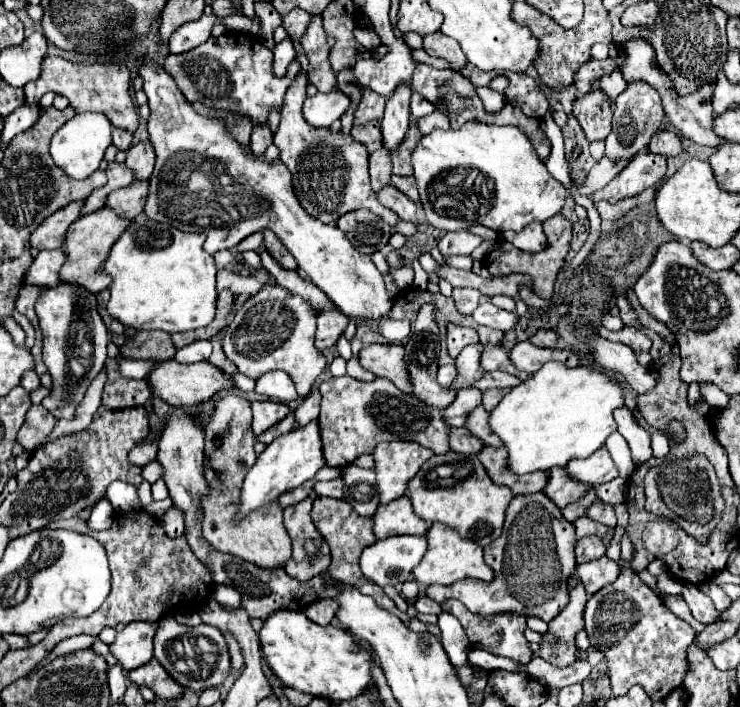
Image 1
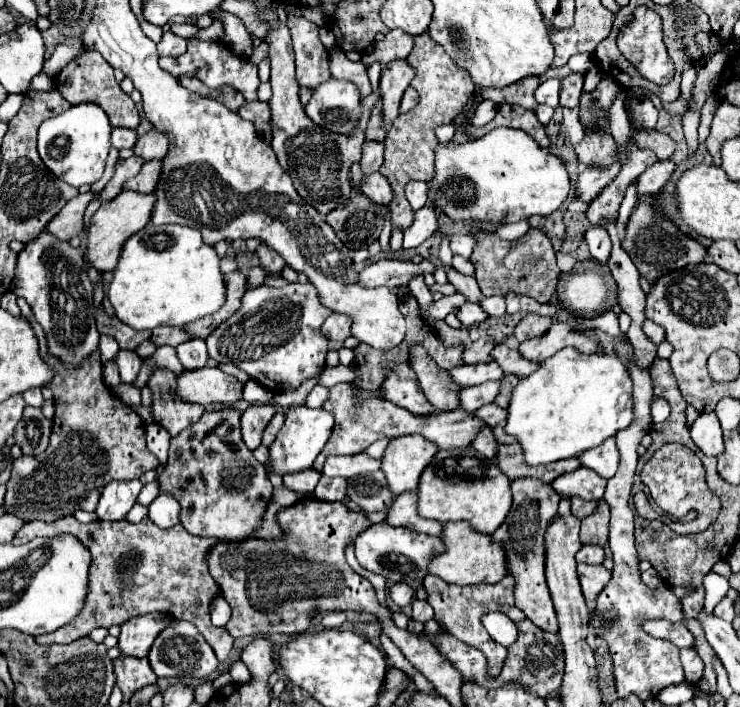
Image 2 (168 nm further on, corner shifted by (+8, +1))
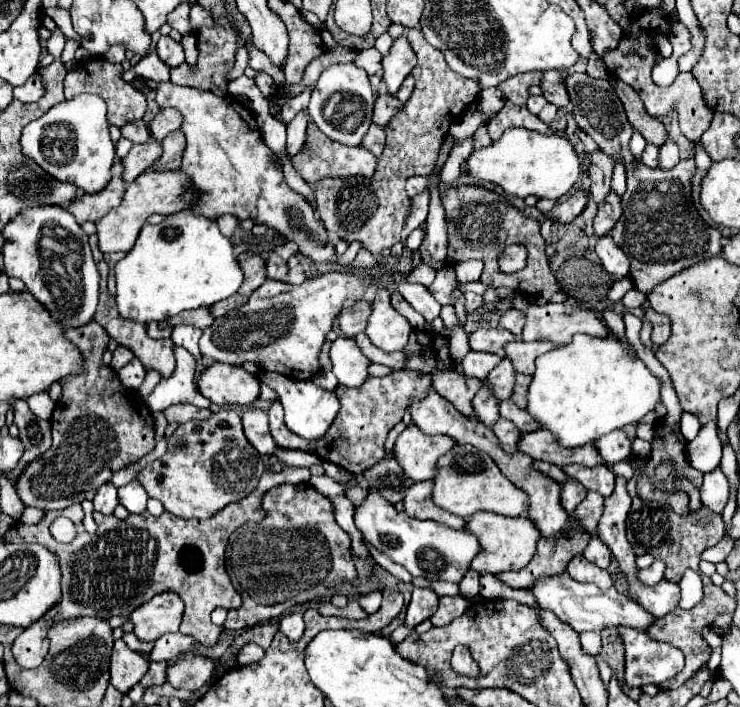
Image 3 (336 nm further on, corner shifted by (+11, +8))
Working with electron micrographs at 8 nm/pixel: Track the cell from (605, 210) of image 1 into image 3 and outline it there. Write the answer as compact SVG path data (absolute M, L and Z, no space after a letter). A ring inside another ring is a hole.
M668 140L662 148L660 148L660 162L658 162L658 168L660 170L670 170L670 168L674 168L676 164L678 164L678 146L672 142L672 140Z

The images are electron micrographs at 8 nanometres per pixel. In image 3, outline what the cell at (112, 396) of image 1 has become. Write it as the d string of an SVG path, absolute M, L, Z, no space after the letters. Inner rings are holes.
M174 404L170 408L164 410L164 416L168 420L168 424L182 424L188 420L202 420L210 416L208 408L196 408L192 404Z

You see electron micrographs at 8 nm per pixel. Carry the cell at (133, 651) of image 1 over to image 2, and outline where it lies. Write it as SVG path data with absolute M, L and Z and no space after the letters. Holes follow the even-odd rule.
M147 613L123 623L119 635L119 647L123 655L147 657L153 641L169 625L169 621L169 613Z

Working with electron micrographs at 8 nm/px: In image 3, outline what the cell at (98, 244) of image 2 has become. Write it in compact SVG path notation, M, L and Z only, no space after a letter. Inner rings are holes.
M144 172L138 176L124 192L124 200L118 208L112 208L108 216L104 216L100 222L96 222L96 234L98 234L98 246L100 252L128 252L132 244L136 242L136 236L140 228L146 224L146 218L152 214L176 214L184 210L188 204L180 198L184 190L188 188L188 176L182 172Z

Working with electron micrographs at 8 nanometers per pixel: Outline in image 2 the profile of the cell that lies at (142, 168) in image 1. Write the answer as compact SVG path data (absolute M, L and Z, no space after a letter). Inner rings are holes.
M151 129L149 133L145 133L143 137L139 137L135 149L133 149L139 157L143 157L145 161L151 159L163 159L169 151L169 137L157 129Z

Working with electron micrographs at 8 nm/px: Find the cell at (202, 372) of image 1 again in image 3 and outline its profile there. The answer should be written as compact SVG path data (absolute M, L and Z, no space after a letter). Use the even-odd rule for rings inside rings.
M214 362L198 374L198 390L216 406L250 404L258 398L260 380L242 366Z

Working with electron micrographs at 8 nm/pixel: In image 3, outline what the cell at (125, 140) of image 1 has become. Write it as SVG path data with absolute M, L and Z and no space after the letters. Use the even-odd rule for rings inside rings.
M136 120L136 122L128 122L124 124L124 128L120 128L122 136L132 140L134 144L138 142L146 142L150 138L150 132L148 132L148 126L144 124L144 120Z

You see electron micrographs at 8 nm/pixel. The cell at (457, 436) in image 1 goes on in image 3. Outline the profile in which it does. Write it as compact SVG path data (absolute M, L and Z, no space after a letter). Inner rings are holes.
M500 418L494 426L492 426L492 432L498 436L500 440L500 446L504 448L504 452L516 452L516 444L518 444L518 438L520 438L520 432L516 430L516 426L504 418Z

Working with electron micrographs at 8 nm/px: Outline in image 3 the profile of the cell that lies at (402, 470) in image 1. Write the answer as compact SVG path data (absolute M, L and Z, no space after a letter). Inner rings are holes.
M408 426L394 442L394 458L410 480L432 480L436 460L456 442L448 436L428 436L416 426Z

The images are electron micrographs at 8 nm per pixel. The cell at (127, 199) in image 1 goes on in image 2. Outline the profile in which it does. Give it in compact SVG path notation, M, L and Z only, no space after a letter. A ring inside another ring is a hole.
M153 159L153 161L147 161L143 165L143 169L139 171L137 177L129 179L125 183L125 189L133 189L133 191L143 191L143 193L153 193L157 183L159 183L159 177L161 177L161 159Z

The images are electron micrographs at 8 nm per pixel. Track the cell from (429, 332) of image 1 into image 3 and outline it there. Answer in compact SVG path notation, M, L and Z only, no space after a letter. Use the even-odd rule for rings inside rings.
M440 368L432 370L430 376L432 376L432 388L442 398L446 398L464 416L474 418L472 398L482 388L482 384L484 384L482 380L458 374L456 370L440 370Z

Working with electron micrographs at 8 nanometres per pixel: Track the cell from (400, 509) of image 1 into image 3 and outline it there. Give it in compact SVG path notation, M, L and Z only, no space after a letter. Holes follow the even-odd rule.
M414 482L412 488L408 488L404 500L404 512L412 518L420 518L420 520L434 520L440 522L444 526L456 528L456 530L464 530L466 522L460 516L454 516L450 512L440 510L438 506L434 506L432 502L432 482Z

